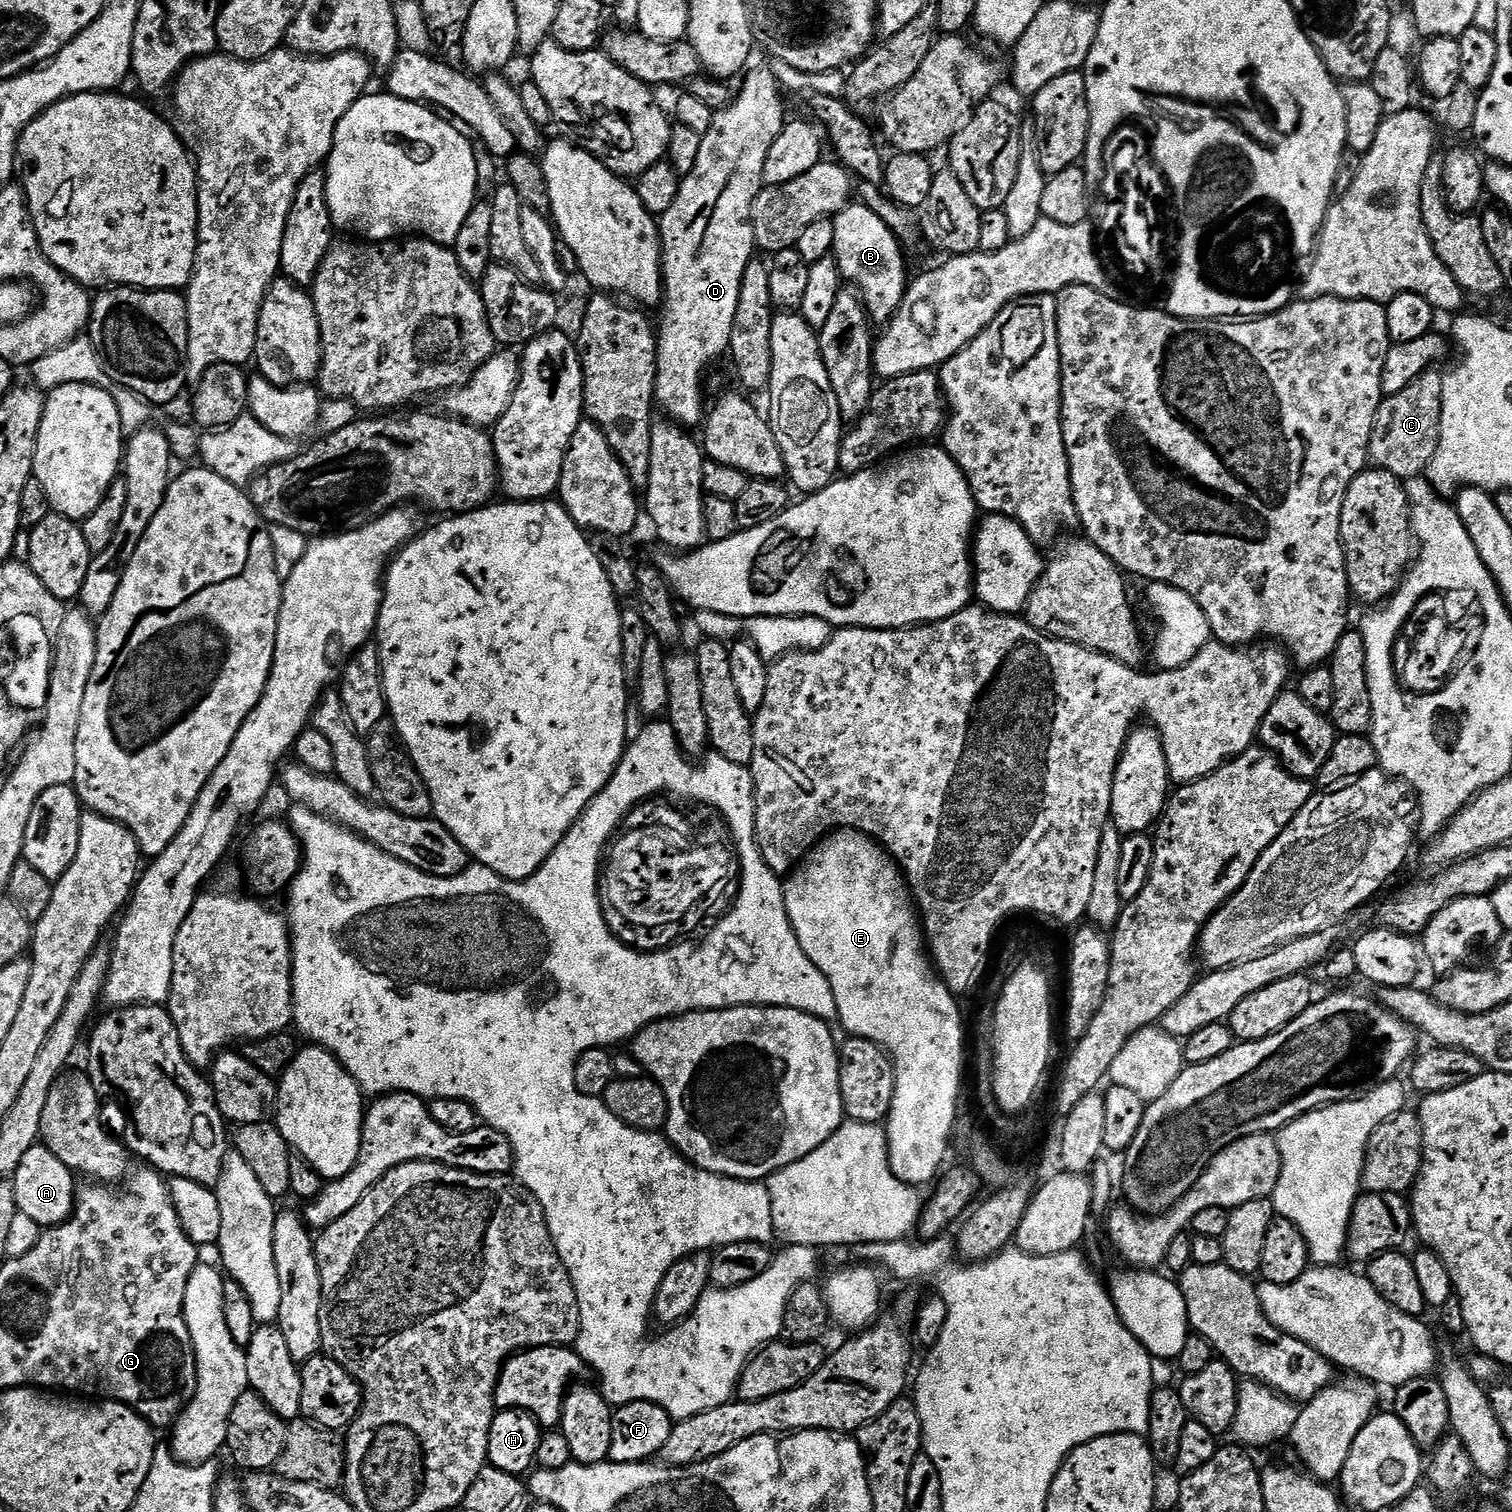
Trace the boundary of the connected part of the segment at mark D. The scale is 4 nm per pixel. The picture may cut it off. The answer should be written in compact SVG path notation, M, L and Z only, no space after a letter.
M771 67L754 68L743 77L744 85L740 92L738 88L732 103L713 115L710 130L702 133L702 150L698 150L694 170L681 179L678 199L658 220L664 278L664 321L658 324L655 403L659 411L660 408L664 411L661 413L665 417L681 426L699 425L705 419L704 375L720 355L728 352L730 346L730 330L734 330L734 314L738 314L742 274L746 274L746 266L757 251L752 211L760 189L765 187L766 154L770 154L770 146L774 146L786 123L784 100L780 97L782 85L775 71Z

